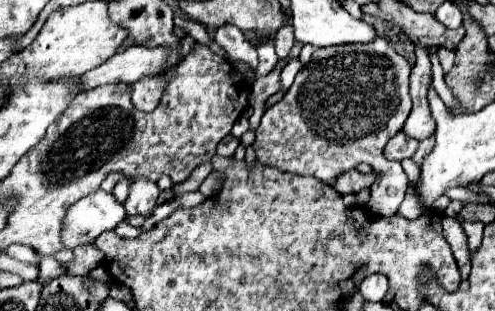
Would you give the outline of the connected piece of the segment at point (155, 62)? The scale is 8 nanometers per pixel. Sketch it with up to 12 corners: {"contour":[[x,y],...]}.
{"contour":[[130,46],[78,78],[78,90],[132,84],[168,60],[166,48]]}

